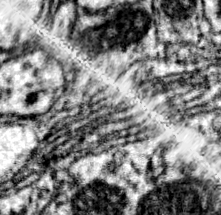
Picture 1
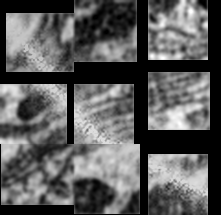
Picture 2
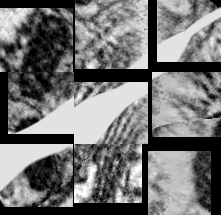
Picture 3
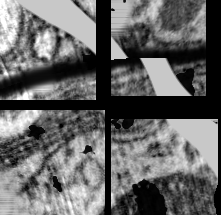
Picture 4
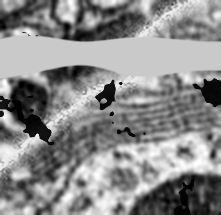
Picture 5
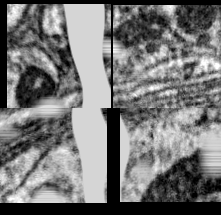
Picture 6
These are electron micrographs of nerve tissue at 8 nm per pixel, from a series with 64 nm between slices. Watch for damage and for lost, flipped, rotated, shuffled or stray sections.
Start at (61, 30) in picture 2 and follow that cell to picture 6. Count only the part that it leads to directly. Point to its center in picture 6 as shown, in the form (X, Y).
(54, 20)

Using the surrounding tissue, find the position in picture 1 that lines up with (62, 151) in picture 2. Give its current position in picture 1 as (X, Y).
(61, 161)

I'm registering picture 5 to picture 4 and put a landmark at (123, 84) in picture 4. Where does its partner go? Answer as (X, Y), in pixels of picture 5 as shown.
(154, 120)

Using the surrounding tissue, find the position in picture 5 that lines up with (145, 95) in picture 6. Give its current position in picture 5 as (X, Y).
(131, 105)

